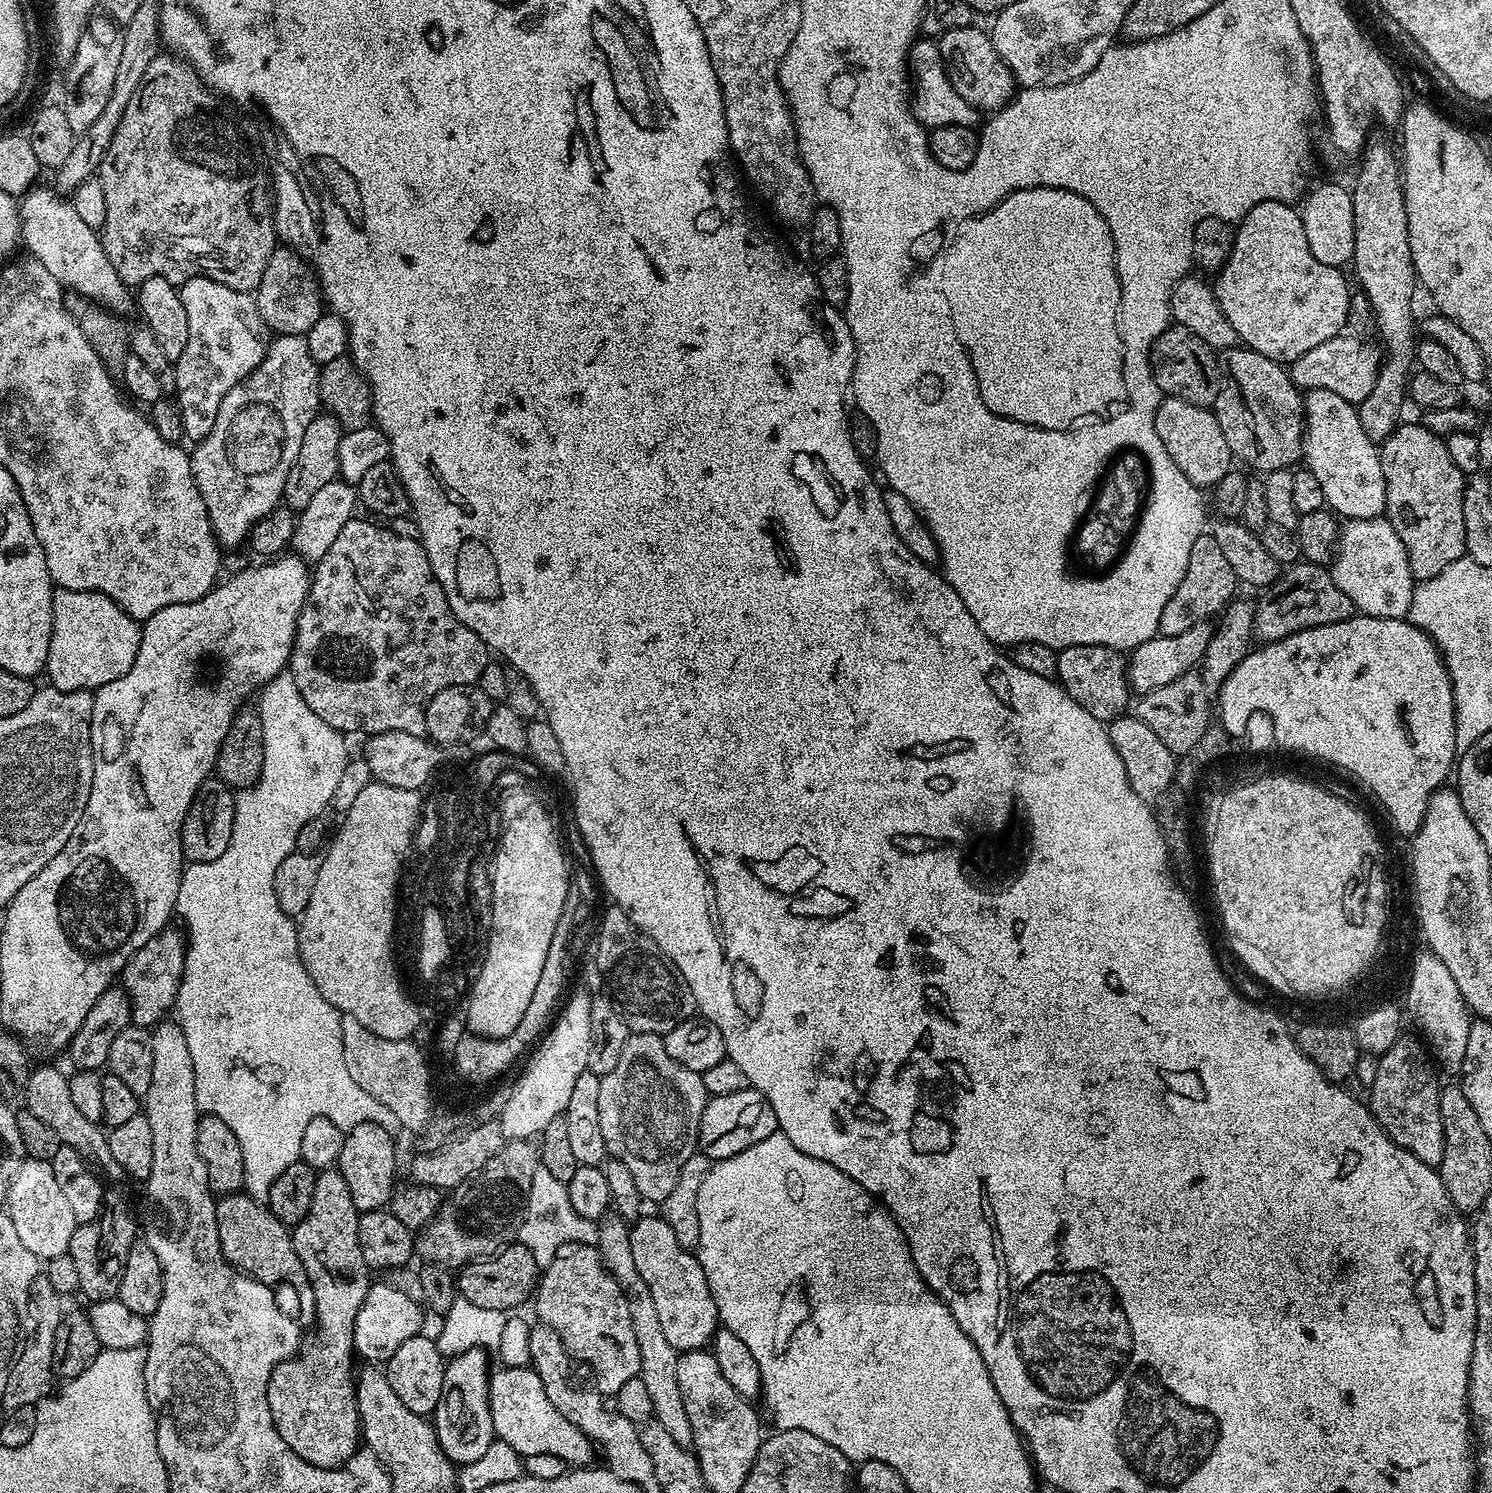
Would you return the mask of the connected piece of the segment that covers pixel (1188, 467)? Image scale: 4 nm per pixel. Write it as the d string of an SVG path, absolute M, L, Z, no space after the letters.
M1164 396L1154 414L1154 430L1166 446L1166 454L1174 458L1174 466L1190 478L1190 482L1201 490L1211 489L1226 473L1233 471L1234 457L1218 426L1218 418L1212 408L1194 406L1194 402L1182 402L1182 398Z

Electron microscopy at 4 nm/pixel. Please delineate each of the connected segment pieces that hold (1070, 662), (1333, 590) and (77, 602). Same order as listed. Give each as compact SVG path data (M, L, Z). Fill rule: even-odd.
M1083 644L1059 649L1056 658L1056 676L1060 687L1065 688L1094 718L1111 722L1125 711L1128 704L1128 661L1123 651L1098 646L1097 644Z
M1297 562L1275 580L1269 588L1263 589L1261 600L1255 601L1253 637L1260 644L1272 644L1290 634L1310 630L1314 626L1326 626L1334 622L1349 620L1354 609L1350 598L1338 590L1332 580L1331 571L1319 564Z
M56 588L52 594L52 633L46 669L46 676L52 679L49 680L51 687L63 692L86 692L106 686L106 682L114 682L114 678L122 678L122 674L134 666L134 658L138 658L140 629L138 621L106 594Z

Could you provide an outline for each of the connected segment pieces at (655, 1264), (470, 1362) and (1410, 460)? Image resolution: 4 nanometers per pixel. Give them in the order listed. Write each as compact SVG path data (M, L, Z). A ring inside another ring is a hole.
M660 1214L641 1215L631 1225L629 1240L634 1263L639 1274L642 1274L642 1282L646 1282L650 1290L650 1298L654 1298L658 1323L666 1333L670 1346L674 1346L677 1353L707 1349L716 1335L718 1317L706 1274L696 1259L695 1251L683 1248L678 1238L674 1238L674 1230L670 1230Z
M481 1347L470 1348L451 1357L444 1365L442 1398L438 1398L434 1427L446 1458L450 1458L457 1466L477 1460L496 1436L488 1401L488 1356L489 1353Z
M1401 422L1379 445L1382 474L1386 478L1386 518L1394 526L1398 538L1402 538L1402 546L1406 546L1406 554L1410 562L1410 570L1417 581L1429 580L1438 574L1438 570L1446 570L1450 562L1459 560L1465 555L1464 550L1464 515L1462 514L1462 498L1466 487L1466 476L1454 466L1448 453L1448 445L1439 435L1423 424L1407 424Z

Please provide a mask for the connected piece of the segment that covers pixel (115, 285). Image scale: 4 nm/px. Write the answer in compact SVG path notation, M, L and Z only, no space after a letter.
M40 187L29 188L18 204L23 247L32 251L29 252L31 259L42 262L42 266L58 278L61 288L85 296L109 312L124 314L128 307L133 307L134 296L129 285L118 278L118 270L110 266L97 229L86 226L71 199L65 198L55 187Z

